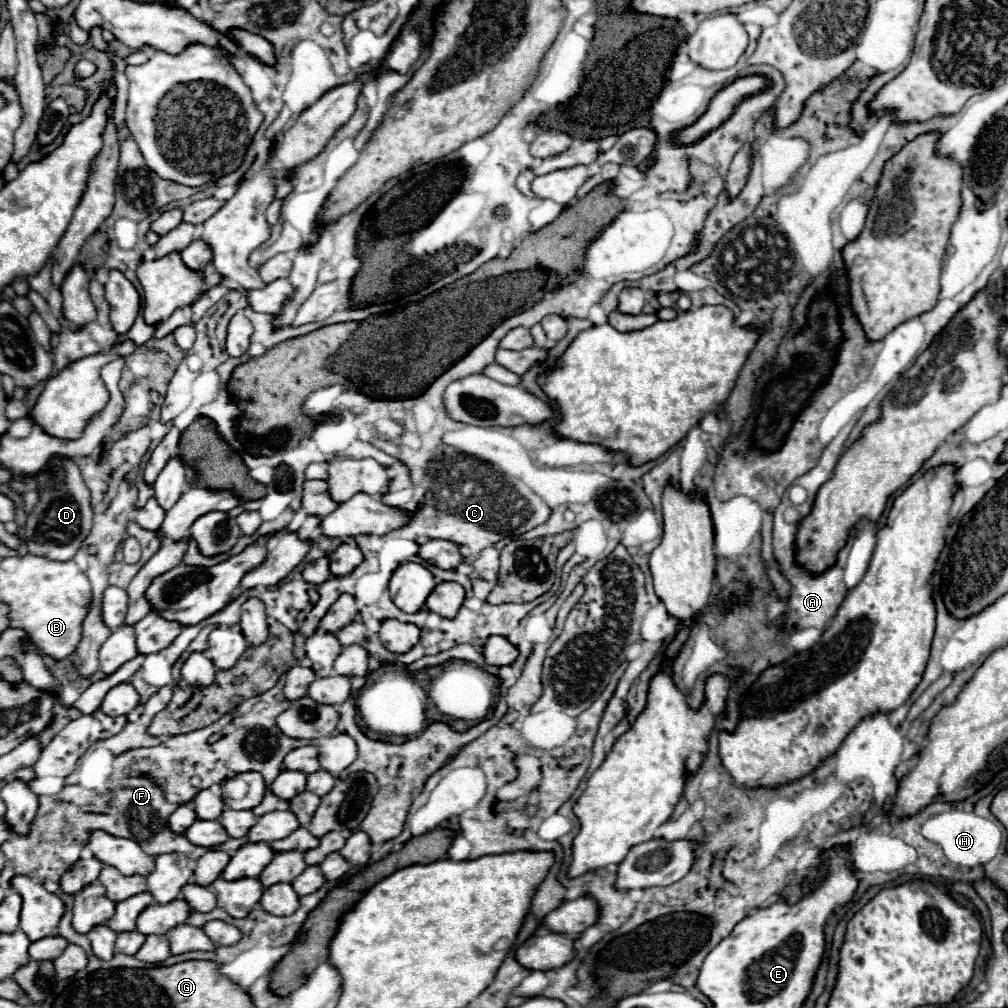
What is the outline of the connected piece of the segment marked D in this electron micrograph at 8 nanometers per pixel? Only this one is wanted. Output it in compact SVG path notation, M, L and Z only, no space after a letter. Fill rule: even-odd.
M52 460L50 472L38 476L38 492L40 504L30 512L22 530L22 538L30 554L66 562L80 550L92 526L90 490L84 484L80 468L74 460Z

